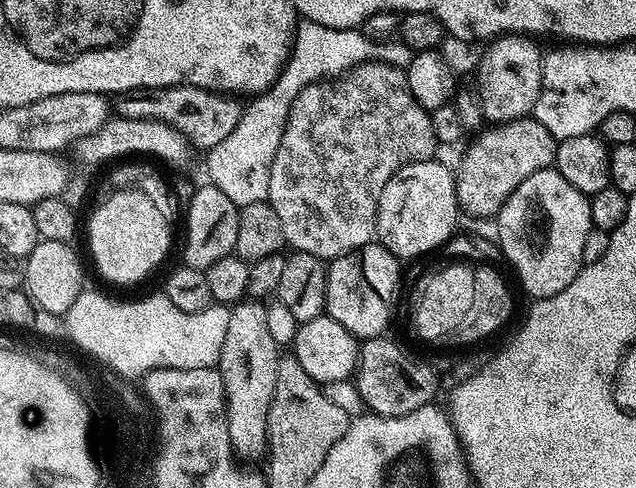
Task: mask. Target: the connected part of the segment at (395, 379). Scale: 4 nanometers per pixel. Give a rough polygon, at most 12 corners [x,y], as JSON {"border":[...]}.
{"border":[[388,335],[361,344],[354,374],[379,417],[437,399],[441,378]]}

